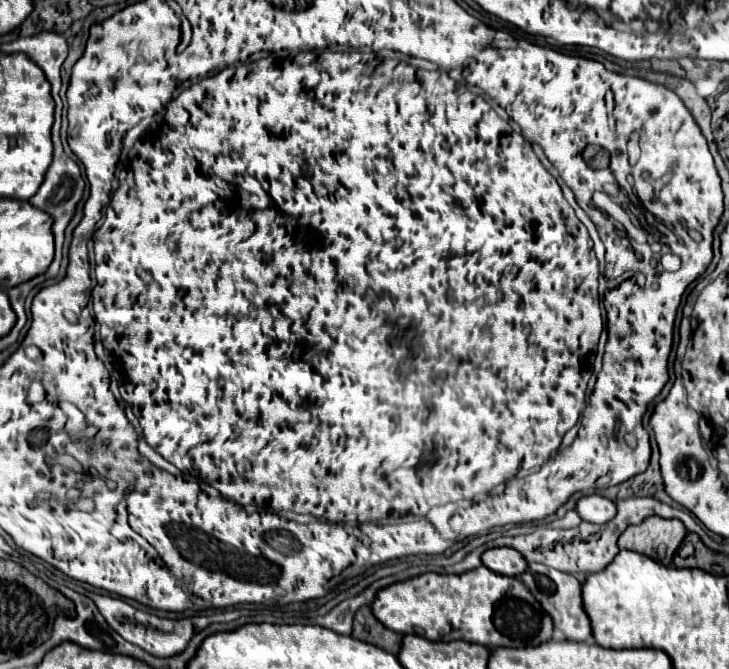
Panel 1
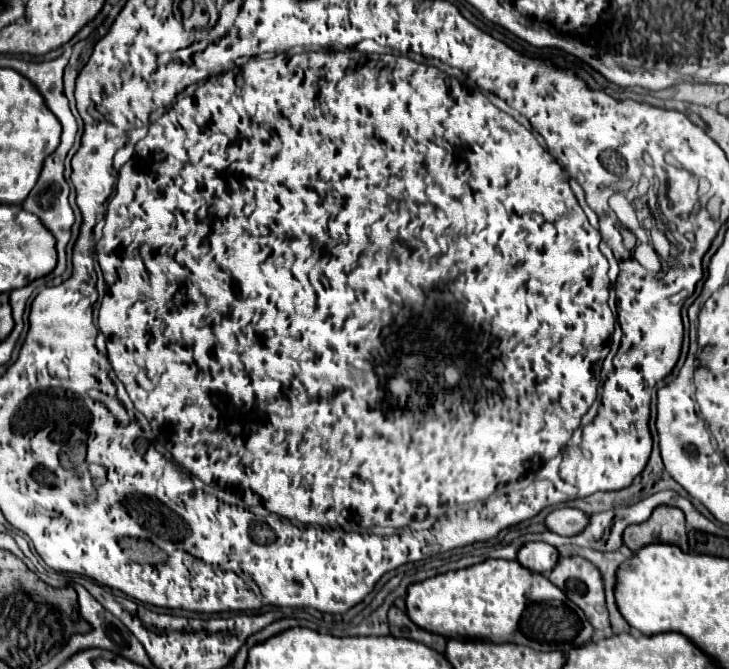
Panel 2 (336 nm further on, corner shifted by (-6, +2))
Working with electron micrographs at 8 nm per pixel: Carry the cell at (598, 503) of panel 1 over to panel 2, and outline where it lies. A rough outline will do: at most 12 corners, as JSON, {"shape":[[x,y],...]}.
{"shape":[[558,508],[546,526],[560,536],[580,534],[590,516],[578,508]]}

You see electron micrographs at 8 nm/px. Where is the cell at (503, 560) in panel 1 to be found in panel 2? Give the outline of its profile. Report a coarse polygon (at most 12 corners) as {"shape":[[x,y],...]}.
{"shape":[[528,542],[516,560],[542,574],[556,566],[560,554],[546,542]]}

